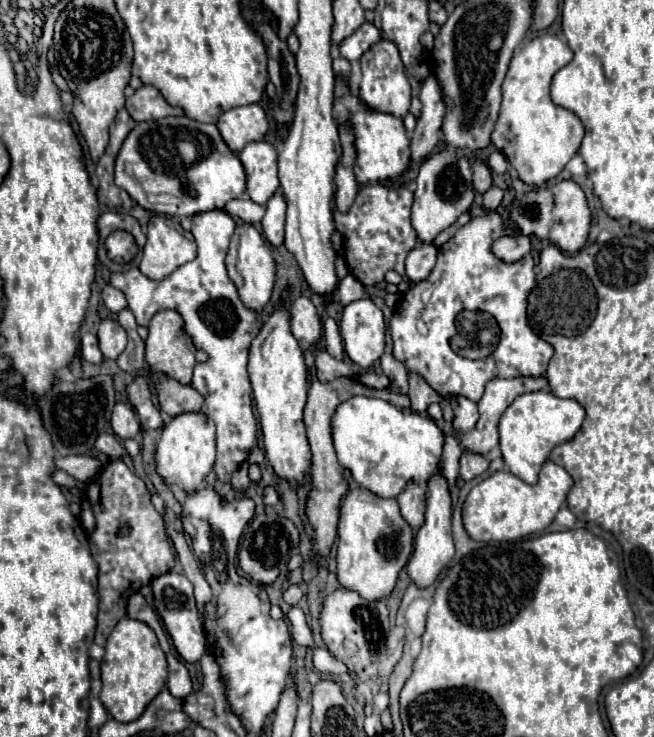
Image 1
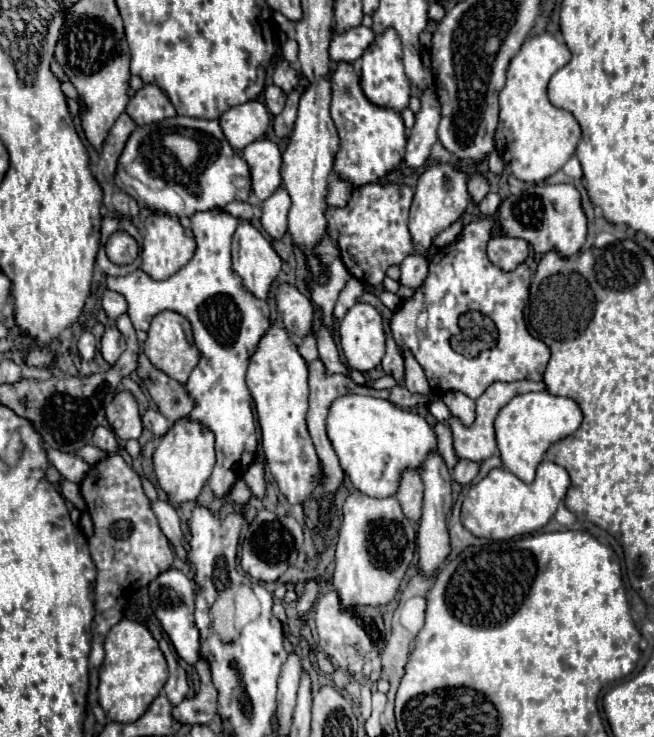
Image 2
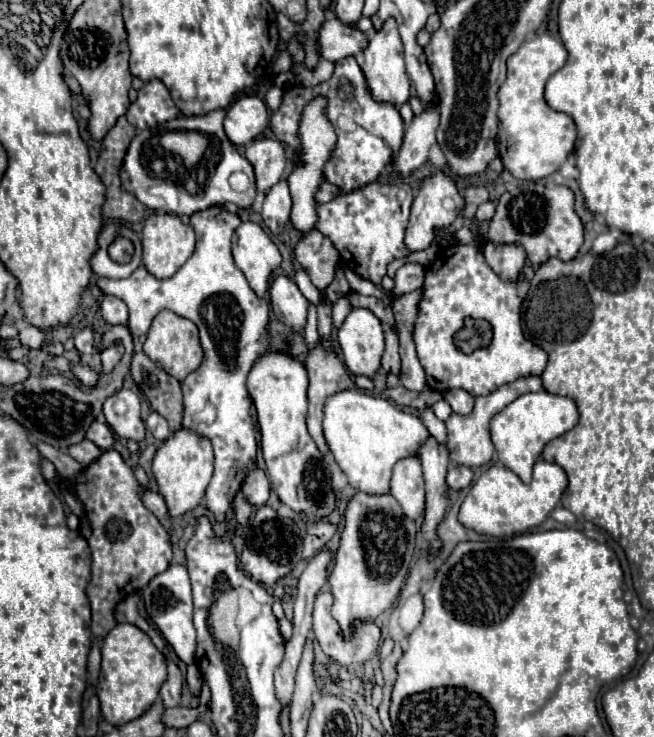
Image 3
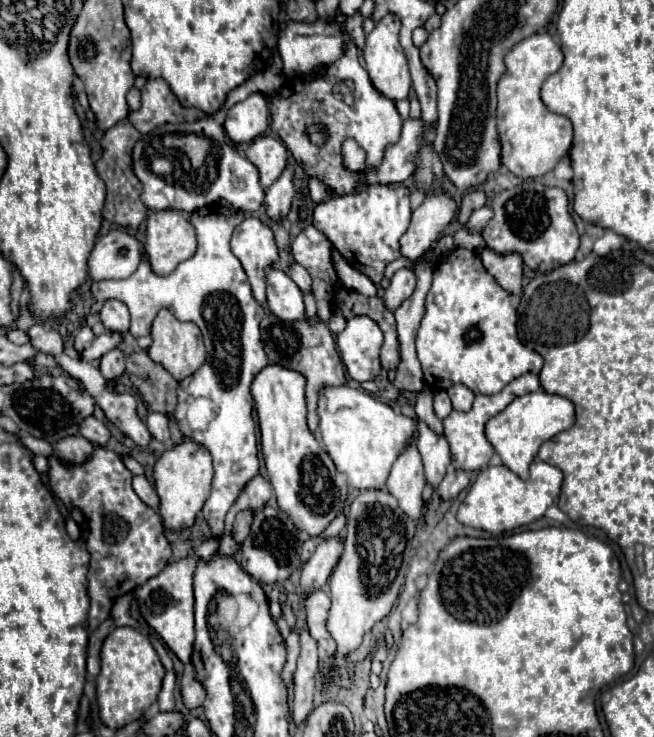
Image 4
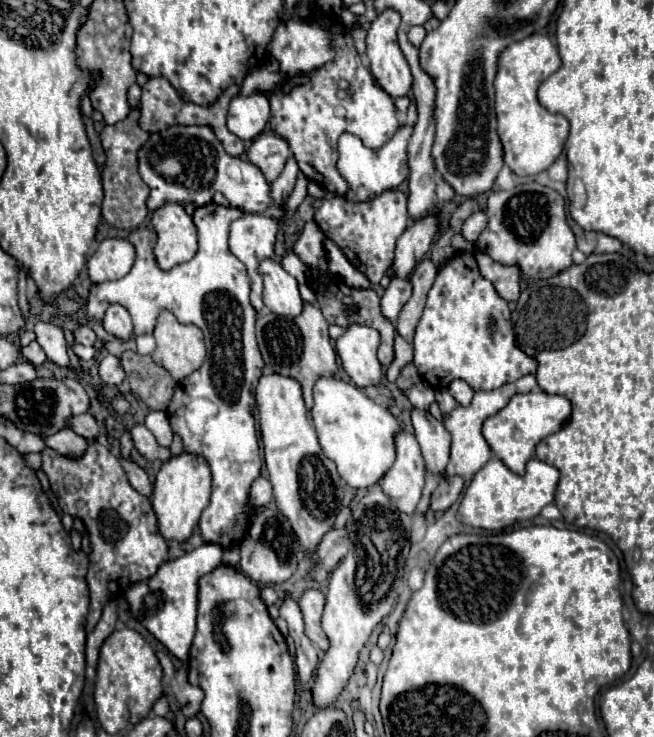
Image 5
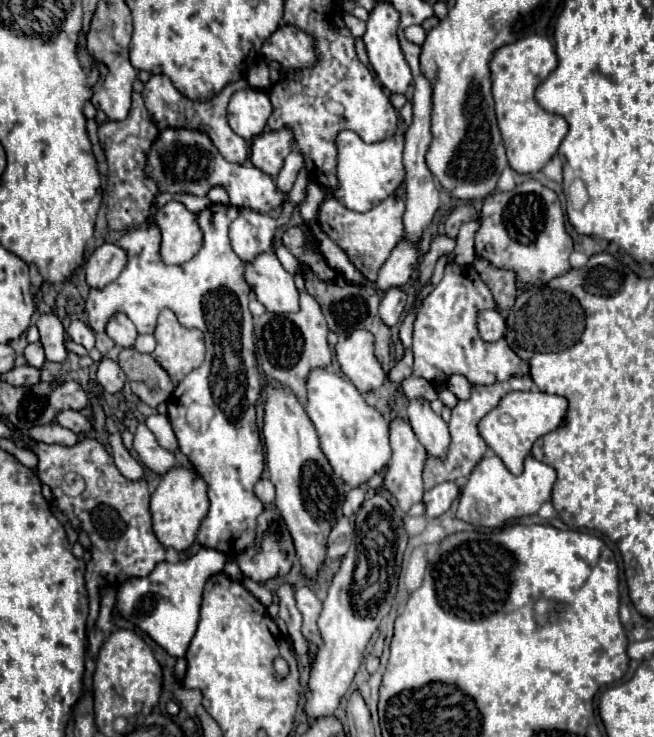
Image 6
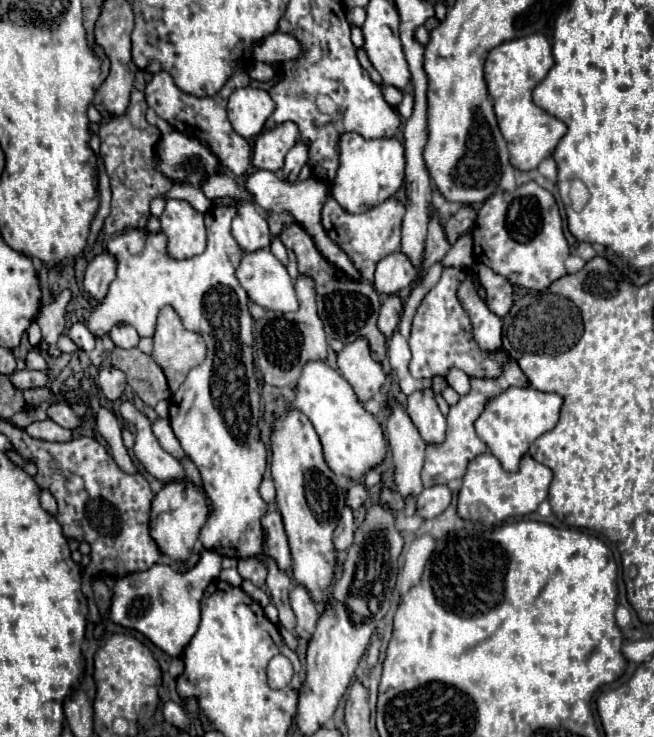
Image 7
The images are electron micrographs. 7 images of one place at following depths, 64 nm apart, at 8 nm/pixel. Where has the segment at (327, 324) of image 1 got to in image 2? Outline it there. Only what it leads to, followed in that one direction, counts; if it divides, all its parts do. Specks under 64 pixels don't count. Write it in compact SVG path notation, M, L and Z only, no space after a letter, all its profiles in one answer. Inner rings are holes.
M340 258L334 260L334 276L330 276L330 280L326 284L316 284L312 280L306 282L306 288L310 290L310 298L316 306L322 308L324 316L326 316L326 324L328 328L332 328L332 310L334 304L338 300L338 294L344 290L346 282L350 280L350 272L344 268L344 262Z

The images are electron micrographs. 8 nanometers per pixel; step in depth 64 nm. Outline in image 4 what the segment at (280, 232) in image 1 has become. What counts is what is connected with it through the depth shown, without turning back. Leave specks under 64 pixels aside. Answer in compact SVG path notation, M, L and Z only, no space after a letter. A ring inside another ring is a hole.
M286 166L282 176L266 190L266 212L270 218L280 220L290 212L292 200L294 200L294 168Z

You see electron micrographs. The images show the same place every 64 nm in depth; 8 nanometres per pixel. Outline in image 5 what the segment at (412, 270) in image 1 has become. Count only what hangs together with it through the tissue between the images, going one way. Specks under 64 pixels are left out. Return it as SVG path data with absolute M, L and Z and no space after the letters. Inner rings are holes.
M394 278L390 282L390 286L386 288L384 296L382 296L382 304L380 310L384 312L384 316L392 322L398 320L400 310L404 308L404 304L408 302L408 298L412 296L412 284L408 278Z

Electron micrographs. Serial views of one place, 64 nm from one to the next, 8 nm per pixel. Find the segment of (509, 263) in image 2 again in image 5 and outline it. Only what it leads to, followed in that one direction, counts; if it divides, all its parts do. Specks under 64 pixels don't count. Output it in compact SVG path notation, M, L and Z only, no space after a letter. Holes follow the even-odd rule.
M474 252L474 258L480 274L494 284L498 296L510 304L516 302L520 296L520 270L516 266L502 266L484 252Z

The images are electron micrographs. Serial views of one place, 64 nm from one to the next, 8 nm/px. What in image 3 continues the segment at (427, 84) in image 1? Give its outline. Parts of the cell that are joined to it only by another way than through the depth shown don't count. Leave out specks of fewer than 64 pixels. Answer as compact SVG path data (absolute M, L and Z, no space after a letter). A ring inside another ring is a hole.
M436 108L424 110L420 116L414 116L404 130L404 142L398 154L392 158L396 174L400 178L410 176L418 166L428 160L428 150L436 142L438 112Z

